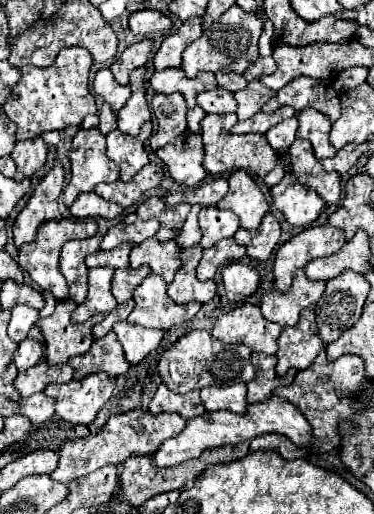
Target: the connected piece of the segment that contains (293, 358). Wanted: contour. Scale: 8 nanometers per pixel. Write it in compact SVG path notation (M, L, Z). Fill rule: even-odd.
M311 308L303 310L301 322L309 322L311 328L303 330L299 326L287 326L283 328L279 336L279 352L277 352L277 366L275 370L283 376L289 368L305 370L315 362L315 358L325 352L323 340L317 334L317 322L315 322L315 312Z

